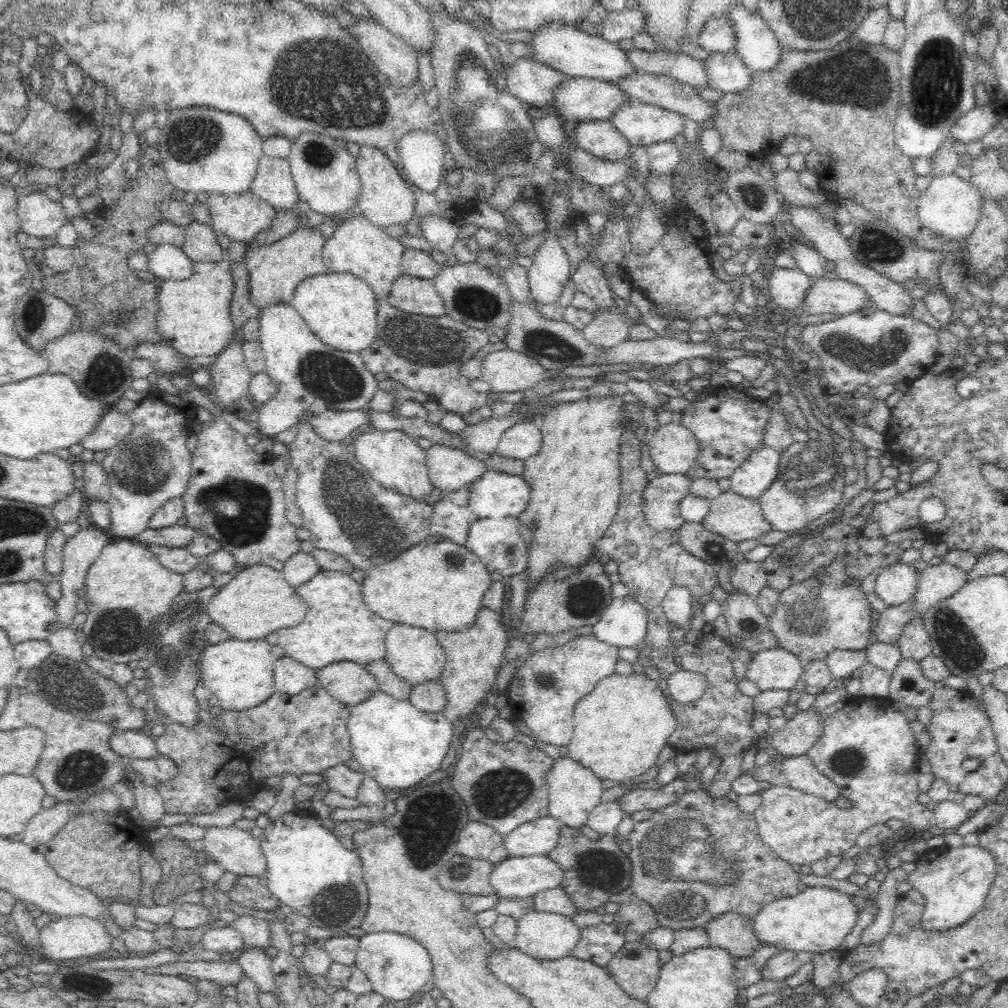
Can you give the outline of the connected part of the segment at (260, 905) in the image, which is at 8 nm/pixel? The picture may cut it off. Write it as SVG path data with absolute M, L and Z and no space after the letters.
M242 876L236 880L236 886L228 892L231 902L248 907L249 909L273 912L280 906L279 900L270 893L266 877Z

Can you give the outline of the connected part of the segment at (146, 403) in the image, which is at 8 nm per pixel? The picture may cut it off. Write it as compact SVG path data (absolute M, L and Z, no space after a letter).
M158 392L141 400L136 408L127 414L133 422L132 430L123 441L106 451L106 457L101 462L111 490L108 500L110 526L106 531L112 539L135 540L138 534L149 527L149 520L161 506L164 506L170 499L181 497L186 492L192 464L191 445L187 441L193 433L196 409L192 402L182 400L179 395L172 396L172 394Z

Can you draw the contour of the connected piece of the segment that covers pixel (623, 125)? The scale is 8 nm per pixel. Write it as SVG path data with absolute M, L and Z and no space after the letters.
M628 99L625 105L616 109L609 121L614 128L624 135L630 146L650 146L659 142L674 141L678 134L683 134L684 118L678 113L662 109L650 103L632 101Z

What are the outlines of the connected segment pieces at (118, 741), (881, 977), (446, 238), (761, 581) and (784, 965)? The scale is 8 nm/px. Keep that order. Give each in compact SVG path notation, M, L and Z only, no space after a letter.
M116 730L116 734L110 737L110 748L114 753L127 760L152 760L158 758L160 752L156 749L156 738L147 730Z
M874 967L856 975L843 987L858 1005L870 1007L878 1005L880 998L886 995L884 992L886 983L887 974L882 969Z
M437 215L422 217L419 221L422 236L432 245L432 248L446 257L452 256L453 246L463 232L456 218L445 218Z
M743 559L736 562L735 570L731 572L731 583L737 592L755 598L768 586L767 574L761 563Z
M782 951L771 956L763 966L761 979L784 980L788 976L796 974L801 966L810 963L813 953Z

